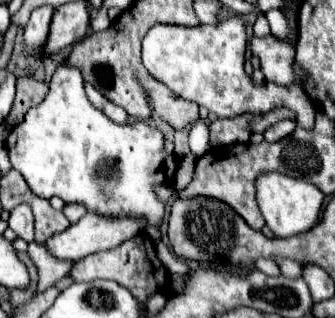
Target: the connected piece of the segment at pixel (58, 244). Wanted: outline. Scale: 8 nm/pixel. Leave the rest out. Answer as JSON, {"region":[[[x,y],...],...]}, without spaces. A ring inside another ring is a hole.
{"region":[[[85,214],[79,222],[71,224],[65,232],[55,234],[45,244],[49,246],[53,256],[57,256],[61,260],[81,260],[81,258],[85,258],[85,256],[89,256],[93,252],[115,248],[117,244],[121,244],[121,242],[137,236],[139,232],[143,232],[145,226],[147,226],[145,218],[135,218],[135,216],[113,218],[113,216],[101,216],[101,214]]]}

